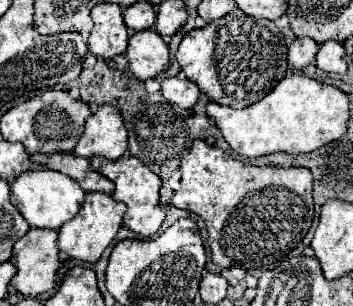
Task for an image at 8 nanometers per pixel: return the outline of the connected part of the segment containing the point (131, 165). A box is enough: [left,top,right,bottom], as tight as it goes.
[90,155,164,237]

